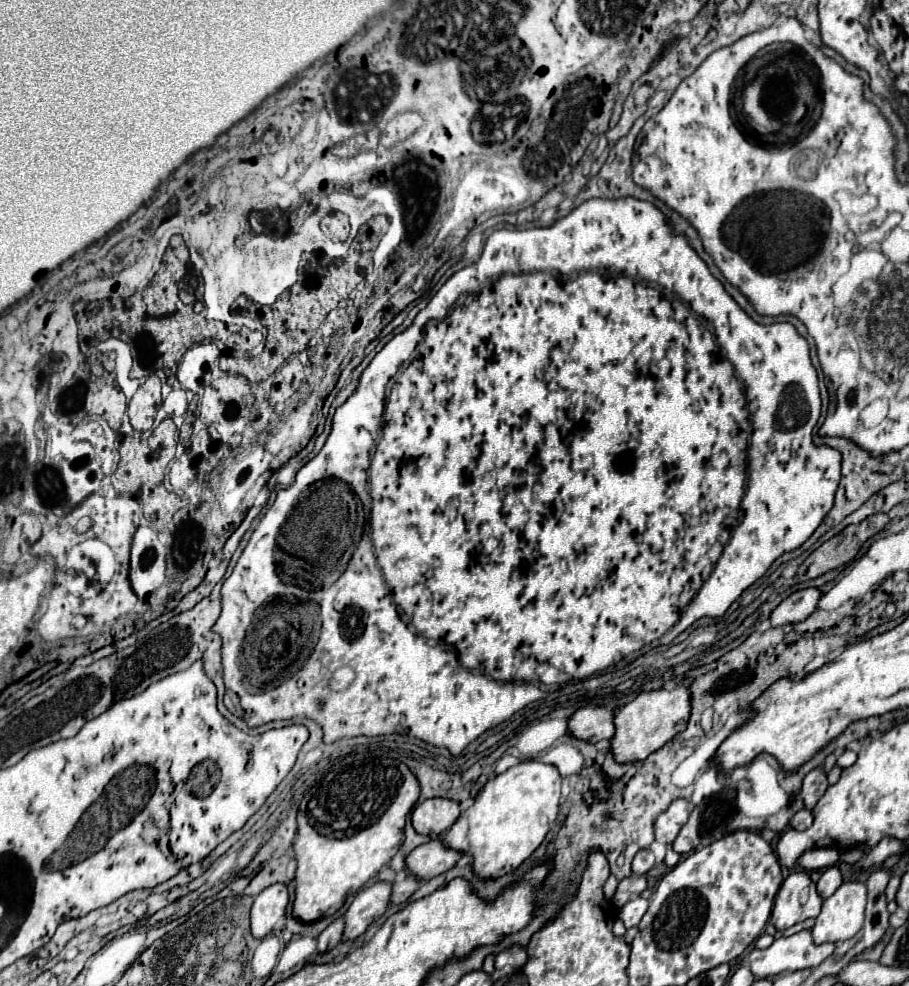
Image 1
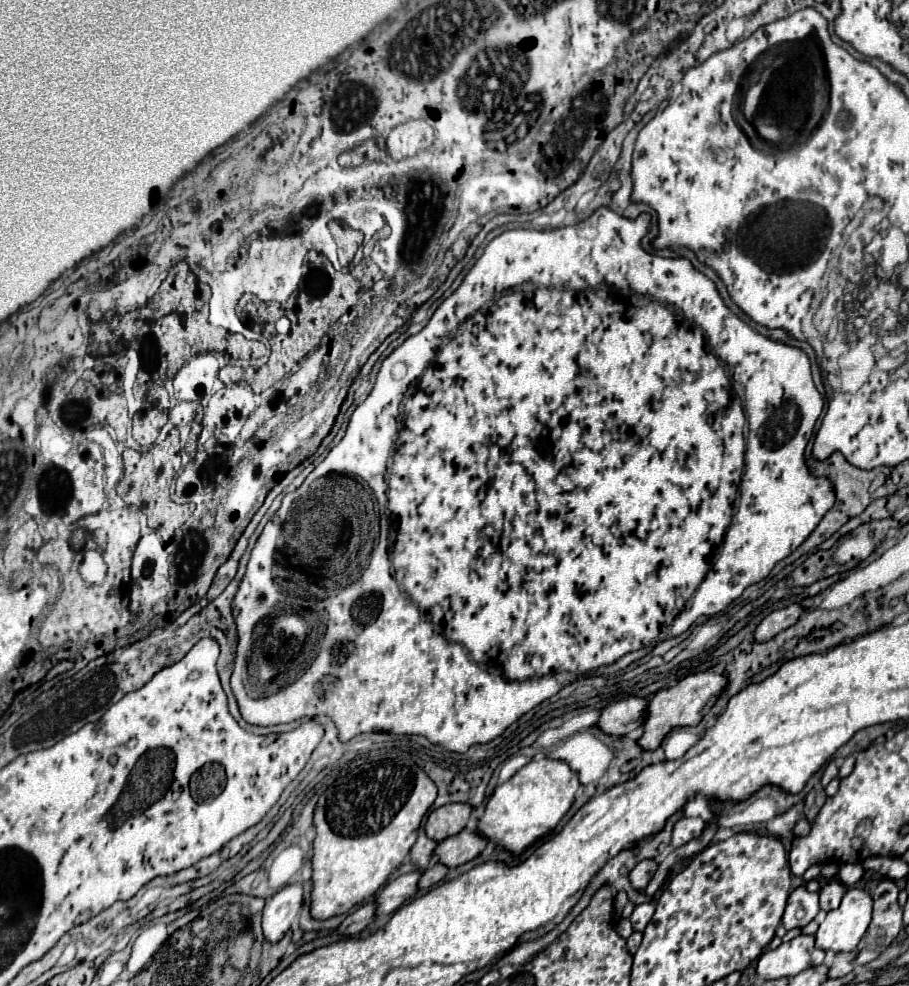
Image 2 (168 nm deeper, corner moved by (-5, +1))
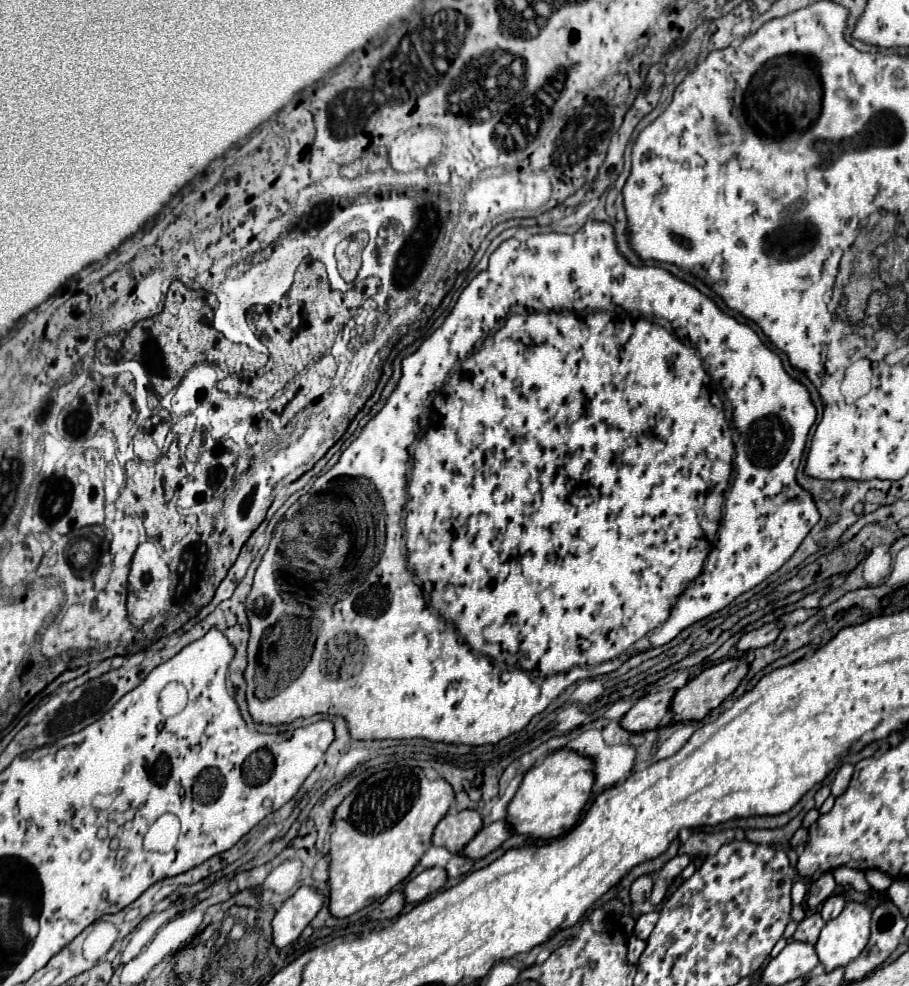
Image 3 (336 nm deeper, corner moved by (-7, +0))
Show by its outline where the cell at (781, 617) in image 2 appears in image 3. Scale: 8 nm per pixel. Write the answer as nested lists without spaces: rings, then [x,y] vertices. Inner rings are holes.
[[[772,621],[772,623],[766,623],[762,625],[760,629],[754,629],[746,635],[742,635],[742,639],[736,643],[736,649],[740,651],[750,651],[750,649],[758,649],[758,647],[766,647],[770,643],[774,643],[780,635],[780,629],[782,625],[778,621]]]

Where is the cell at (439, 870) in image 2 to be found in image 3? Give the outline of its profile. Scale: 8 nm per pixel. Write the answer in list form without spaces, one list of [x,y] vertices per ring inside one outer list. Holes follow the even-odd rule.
[[[454,855],[448,865],[446,865],[446,873],[448,877],[462,877],[464,873],[468,873],[472,869],[472,859],[466,859],[464,855]]]

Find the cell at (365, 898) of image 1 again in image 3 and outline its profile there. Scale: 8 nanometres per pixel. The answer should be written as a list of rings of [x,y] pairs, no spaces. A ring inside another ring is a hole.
[[[432,867],[432,869],[422,871],[420,875],[416,875],[414,879],[404,883],[402,893],[404,893],[406,903],[420,903],[428,895],[436,893],[444,885],[444,881],[446,881],[446,871],[440,867]]]

